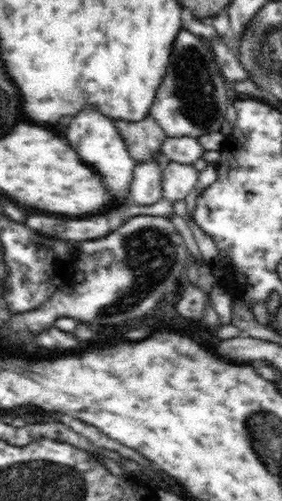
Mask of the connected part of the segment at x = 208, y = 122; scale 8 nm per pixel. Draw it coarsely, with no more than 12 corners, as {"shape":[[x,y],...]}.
{"shape":[[183,27],[149,113],[168,137],[220,132],[228,81]]}

